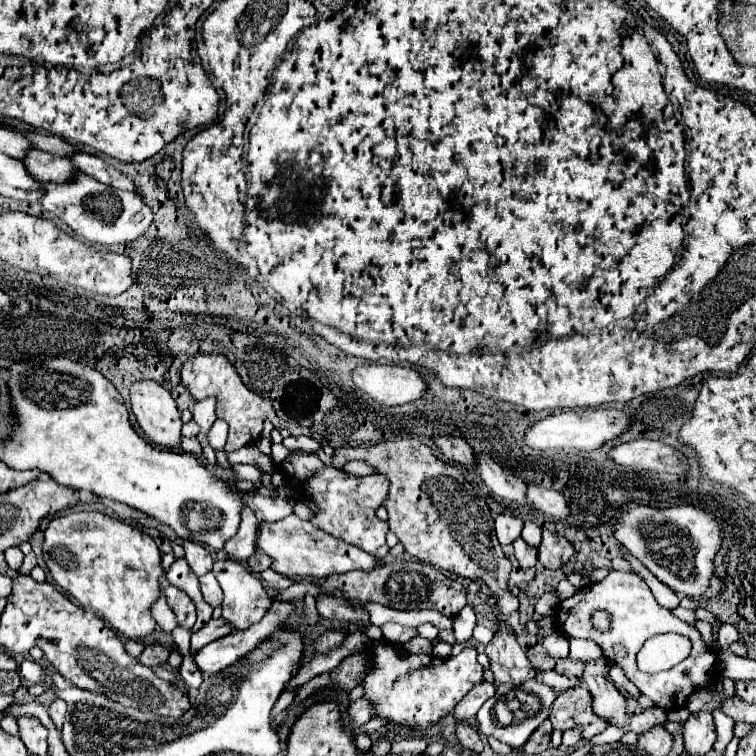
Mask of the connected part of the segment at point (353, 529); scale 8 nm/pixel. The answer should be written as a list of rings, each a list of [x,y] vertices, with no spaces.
[[[293,452],[293,456],[283,462],[283,472],[285,472],[287,480],[305,482],[309,498],[315,498],[319,512],[311,518],[311,522],[317,528],[333,534],[335,538],[341,538],[341,540],[353,544],[353,546],[359,546],[361,550],[365,550],[373,556],[381,556],[381,558],[387,556],[389,546],[385,544],[385,534],[387,534],[389,526],[387,526],[387,522],[379,520],[375,514],[375,510],[385,500],[387,490],[389,490],[387,476],[383,476],[383,474],[353,476],[335,466],[323,468],[323,462],[317,456],[307,456],[303,452]]]

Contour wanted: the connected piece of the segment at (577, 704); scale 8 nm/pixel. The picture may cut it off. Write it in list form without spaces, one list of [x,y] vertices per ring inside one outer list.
[[[583,686],[571,688],[557,696],[549,720],[555,722],[555,716],[559,722],[557,726],[561,730],[571,730],[571,728],[579,726],[585,740],[591,740],[595,734],[599,734],[607,728],[607,722],[603,718],[599,720],[595,716],[595,712],[591,708],[591,694]]]

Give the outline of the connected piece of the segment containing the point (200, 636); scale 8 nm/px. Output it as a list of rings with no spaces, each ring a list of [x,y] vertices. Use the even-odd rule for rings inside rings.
[[[213,618],[207,626],[203,626],[199,632],[195,632],[191,636],[191,652],[201,650],[205,644],[219,640],[227,634],[231,634],[235,630],[235,626],[229,626],[229,622],[225,622],[223,618]]]

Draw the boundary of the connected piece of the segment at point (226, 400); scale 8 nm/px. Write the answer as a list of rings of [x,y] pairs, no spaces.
[[[197,352],[195,356],[189,356],[181,366],[181,382],[185,384],[185,388],[191,392],[191,396],[195,400],[203,400],[207,396],[217,398],[215,414],[219,420],[225,420],[229,424],[229,438],[225,444],[225,452],[233,452],[233,450],[239,450],[241,446],[255,444],[263,432],[265,418],[269,418],[269,420],[277,422],[277,426],[281,426],[281,418],[275,414],[273,402],[269,402],[267,398],[261,398],[261,394],[249,390],[243,384],[237,370],[233,368],[233,364],[223,354]]]

